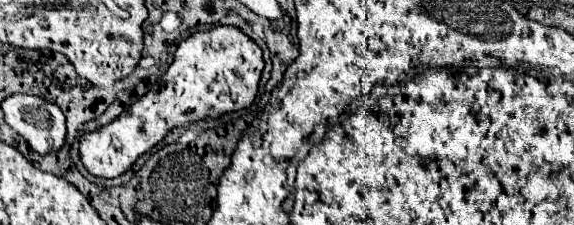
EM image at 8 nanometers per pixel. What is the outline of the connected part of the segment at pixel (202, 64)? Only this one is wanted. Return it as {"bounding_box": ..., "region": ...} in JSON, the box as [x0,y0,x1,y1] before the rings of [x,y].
{"bounding_box":[79,25,263,179],"region":[[[217,25],[191,35],[179,43],[167,73],[147,95],[127,107],[113,123],[81,137],[79,153],[83,165],[95,177],[113,179],[123,175],[175,127],[187,127],[201,119],[217,119],[249,107],[257,97],[261,71],[263,53],[241,29]]]}

